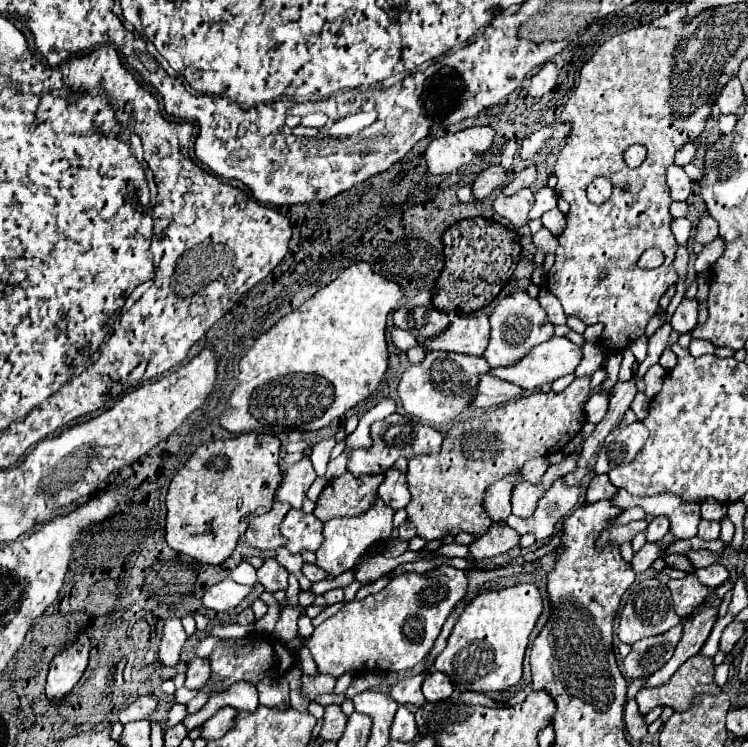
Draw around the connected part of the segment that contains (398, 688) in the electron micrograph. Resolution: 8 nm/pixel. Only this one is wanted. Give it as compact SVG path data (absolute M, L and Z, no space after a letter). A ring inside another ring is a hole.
M424 674L414 676L414 678L404 678L398 684L392 686L390 696L398 702L398 704L414 704L414 706L422 706L424 698L422 698L422 680Z

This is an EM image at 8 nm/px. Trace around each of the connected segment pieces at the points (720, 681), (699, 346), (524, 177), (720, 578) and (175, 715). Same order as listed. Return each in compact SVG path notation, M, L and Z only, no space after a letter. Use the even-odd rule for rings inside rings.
M727 654L724 661L715 667L714 679L719 687L723 687L724 684L728 681L728 673L731 663L732 660L730 659L730 655Z
M692 340L688 350L690 350L690 356L698 358L698 356L704 356L704 354L714 354L716 346L712 342L706 342L706 340Z
M528 166L528 168L524 168L522 172L518 172L518 174L502 188L502 192L504 192L506 196L512 196L512 194L516 194L518 190L528 188L534 180L536 180L536 168L534 168L534 166Z
M710 564L706 568L696 570L696 576L700 578L700 582L708 588L718 588L726 578L728 578L728 570L722 564Z
M174 704L174 706L170 708L168 716L166 716L166 728L172 728L172 726L176 726L178 722L182 722L186 714L188 714L188 712L186 712L186 706L184 706L184 704Z

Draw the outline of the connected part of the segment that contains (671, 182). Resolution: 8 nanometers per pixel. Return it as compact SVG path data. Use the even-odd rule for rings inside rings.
M674 164L666 170L666 184L670 188L672 200L676 202L684 202L692 192L692 180L684 174L680 166L674 166Z

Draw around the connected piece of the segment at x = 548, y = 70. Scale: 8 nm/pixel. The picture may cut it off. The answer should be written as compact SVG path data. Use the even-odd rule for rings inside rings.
M554 62L544 64L544 66L530 78L530 86L528 86L530 96L538 98L538 96L544 96L546 92L550 92L550 90L556 86L558 72L560 72L560 68L558 68Z

